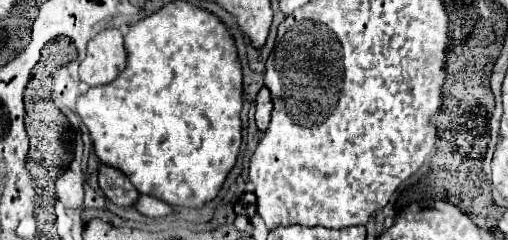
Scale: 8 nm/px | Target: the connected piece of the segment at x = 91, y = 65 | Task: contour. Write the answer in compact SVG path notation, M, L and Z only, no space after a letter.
M104 30L96 38L88 42L88 54L80 64L80 80L88 86L102 86L110 84L122 70L126 68L126 48L120 30Z

